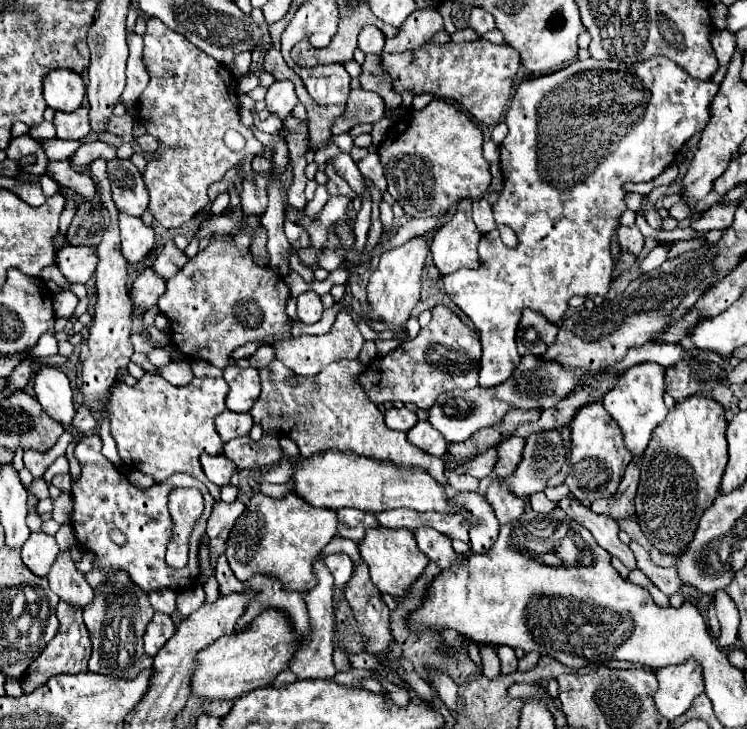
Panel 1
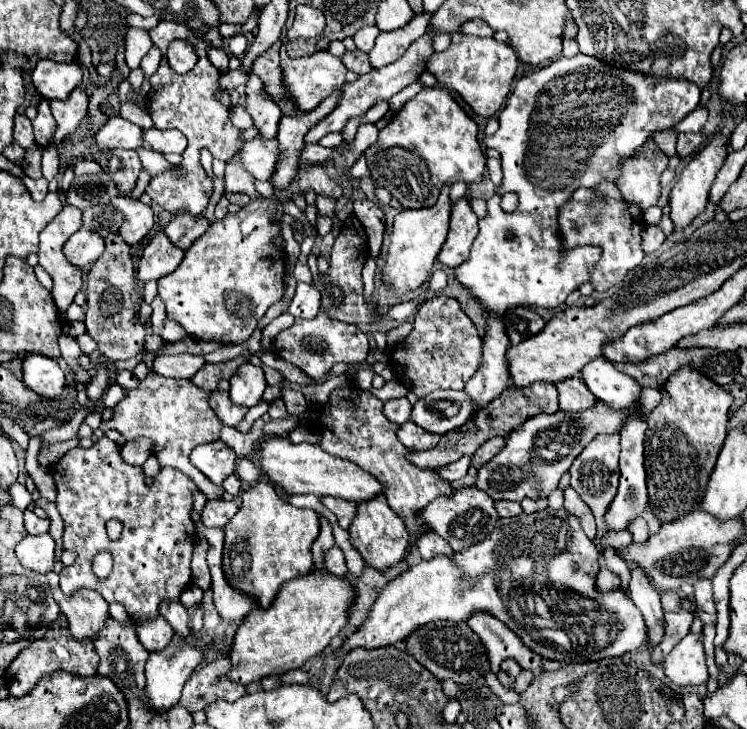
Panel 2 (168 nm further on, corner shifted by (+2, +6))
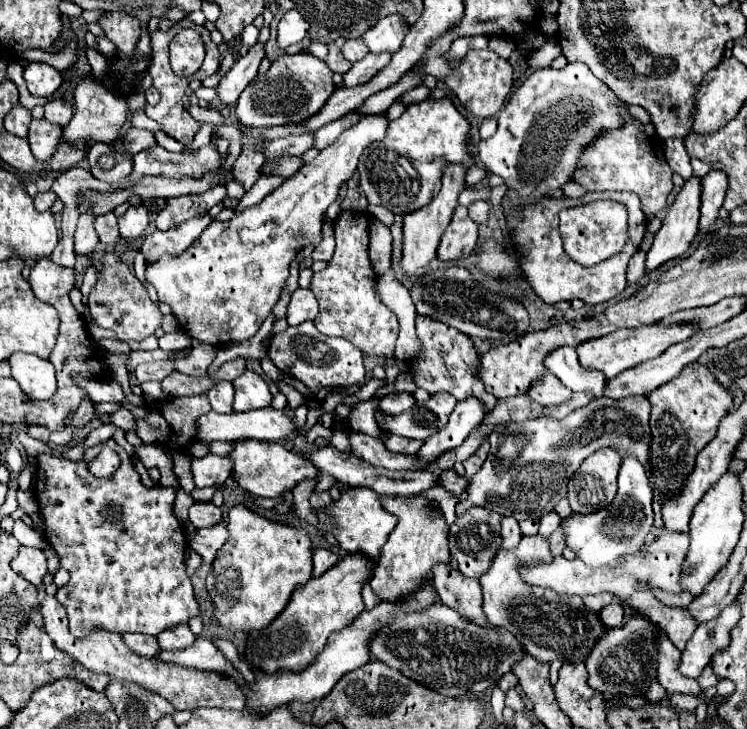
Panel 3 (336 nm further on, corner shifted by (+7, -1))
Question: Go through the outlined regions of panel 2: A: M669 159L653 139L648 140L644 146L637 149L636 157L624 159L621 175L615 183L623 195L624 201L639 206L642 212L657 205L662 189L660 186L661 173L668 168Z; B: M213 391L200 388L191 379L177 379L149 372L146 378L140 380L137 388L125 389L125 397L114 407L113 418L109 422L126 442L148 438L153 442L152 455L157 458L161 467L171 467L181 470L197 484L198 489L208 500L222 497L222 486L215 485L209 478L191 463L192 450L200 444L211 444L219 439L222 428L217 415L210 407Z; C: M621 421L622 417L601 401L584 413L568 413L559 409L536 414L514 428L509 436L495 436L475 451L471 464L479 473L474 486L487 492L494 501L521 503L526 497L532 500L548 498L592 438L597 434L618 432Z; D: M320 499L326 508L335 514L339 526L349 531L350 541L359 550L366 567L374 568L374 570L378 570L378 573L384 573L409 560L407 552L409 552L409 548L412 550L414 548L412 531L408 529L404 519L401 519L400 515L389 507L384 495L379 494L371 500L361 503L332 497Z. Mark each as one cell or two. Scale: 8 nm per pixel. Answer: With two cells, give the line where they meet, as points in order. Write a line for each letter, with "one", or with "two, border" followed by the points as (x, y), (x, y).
A: one
B: one
C: two, border (506, 437), (500, 452), (478, 469)
D: two, border (357, 503), (356, 512), (348, 525), (348, 529)

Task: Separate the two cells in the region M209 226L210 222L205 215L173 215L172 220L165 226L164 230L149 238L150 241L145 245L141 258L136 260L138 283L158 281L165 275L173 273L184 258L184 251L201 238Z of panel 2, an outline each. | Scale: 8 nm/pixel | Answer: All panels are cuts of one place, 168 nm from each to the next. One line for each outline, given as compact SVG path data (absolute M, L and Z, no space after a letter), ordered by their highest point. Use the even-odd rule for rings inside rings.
M181 214L173 215L163 231L174 246L186 251L193 242L203 236L209 226L210 222L205 215Z
M163 230L149 239L141 258L136 260L136 277L140 284L158 281L173 273L184 258L184 251L170 242Z

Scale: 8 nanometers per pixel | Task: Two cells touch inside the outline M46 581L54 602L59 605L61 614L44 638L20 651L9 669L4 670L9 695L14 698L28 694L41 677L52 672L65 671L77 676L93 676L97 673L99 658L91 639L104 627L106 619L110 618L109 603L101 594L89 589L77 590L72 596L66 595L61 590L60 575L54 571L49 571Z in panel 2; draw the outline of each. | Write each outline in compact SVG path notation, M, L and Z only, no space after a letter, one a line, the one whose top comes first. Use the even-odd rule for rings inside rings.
M49 571L46 575L47 585L54 602L59 605L60 613L66 617L71 634L76 640L92 639L100 632L110 618L109 603L101 594L80 589L72 596L66 595L61 590L60 575Z
M60 614L52 628L44 638L33 642L30 646L18 653L17 659L5 671L5 680L9 688L9 695L20 698L28 694L37 685L41 677L52 672L65 671L77 676L93 676L97 673L99 658L95 652L94 644L90 639L76 640L71 634L66 617Z

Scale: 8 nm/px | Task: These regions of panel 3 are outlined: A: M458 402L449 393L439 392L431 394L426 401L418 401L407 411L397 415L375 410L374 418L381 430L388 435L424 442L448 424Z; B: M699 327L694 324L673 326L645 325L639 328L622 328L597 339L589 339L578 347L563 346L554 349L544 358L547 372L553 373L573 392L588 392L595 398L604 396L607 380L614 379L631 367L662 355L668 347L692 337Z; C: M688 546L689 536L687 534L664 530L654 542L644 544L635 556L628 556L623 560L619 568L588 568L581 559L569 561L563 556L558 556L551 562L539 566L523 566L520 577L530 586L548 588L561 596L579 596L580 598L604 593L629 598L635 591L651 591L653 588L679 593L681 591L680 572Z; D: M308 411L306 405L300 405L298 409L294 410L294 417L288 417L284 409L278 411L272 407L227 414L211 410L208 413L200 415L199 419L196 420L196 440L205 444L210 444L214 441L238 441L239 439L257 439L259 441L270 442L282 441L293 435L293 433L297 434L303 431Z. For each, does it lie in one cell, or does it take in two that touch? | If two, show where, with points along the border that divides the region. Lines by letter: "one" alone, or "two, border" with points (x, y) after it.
A: one
B: two, border (575, 347), (578, 362), (586, 369), (597, 370), (606, 380)
C: one
D: one

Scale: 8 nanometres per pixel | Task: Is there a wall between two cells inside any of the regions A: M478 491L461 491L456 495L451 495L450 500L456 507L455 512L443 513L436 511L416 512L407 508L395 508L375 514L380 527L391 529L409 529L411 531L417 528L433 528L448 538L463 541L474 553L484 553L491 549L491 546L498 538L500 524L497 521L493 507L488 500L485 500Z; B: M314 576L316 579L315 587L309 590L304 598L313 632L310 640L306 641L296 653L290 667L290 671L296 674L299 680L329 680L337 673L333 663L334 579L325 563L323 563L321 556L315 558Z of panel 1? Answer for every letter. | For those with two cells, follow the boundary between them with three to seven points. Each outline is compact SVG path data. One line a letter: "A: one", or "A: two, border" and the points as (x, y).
A: one
B: one

